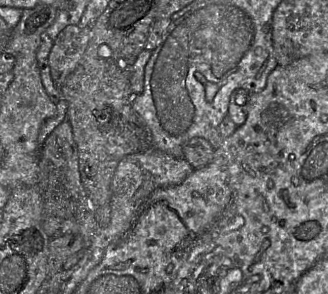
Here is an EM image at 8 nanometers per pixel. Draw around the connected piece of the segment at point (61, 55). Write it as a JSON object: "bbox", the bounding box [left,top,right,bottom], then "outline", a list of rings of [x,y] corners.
{"bbox":[49,25,91,88],"outline":[[[69,25],[54,40],[49,53],[52,80],[61,88],[66,78],[76,69],[91,37],[91,27]]]}

